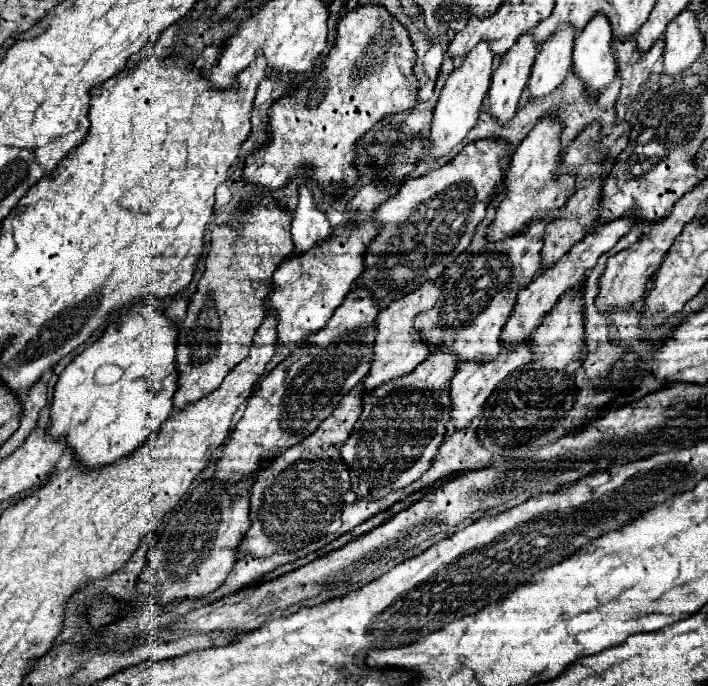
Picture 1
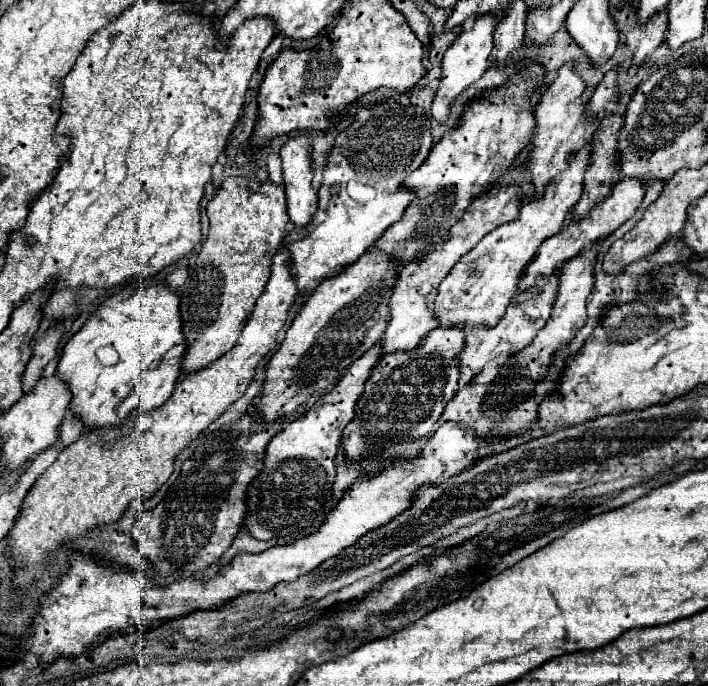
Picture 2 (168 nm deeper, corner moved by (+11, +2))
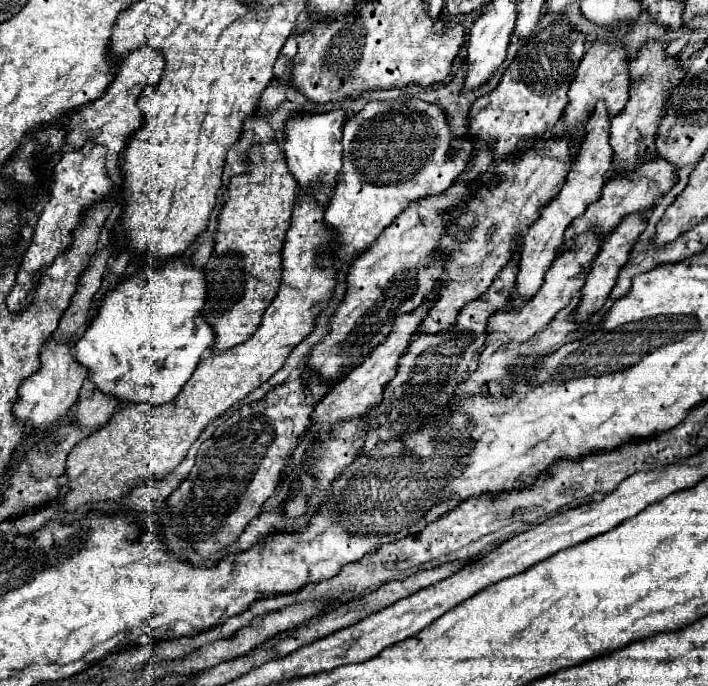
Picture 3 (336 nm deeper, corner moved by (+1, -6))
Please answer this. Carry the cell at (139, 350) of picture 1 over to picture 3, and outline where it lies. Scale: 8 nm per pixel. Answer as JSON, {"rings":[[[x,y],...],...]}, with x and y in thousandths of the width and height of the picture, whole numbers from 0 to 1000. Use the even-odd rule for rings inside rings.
{"rings":[[[250,378],[236,380],[229,388],[205,386],[201,395],[174,407],[157,427],[145,433],[140,456],[129,468],[120,488],[106,500],[106,523],[126,538],[126,547],[140,570],[160,579],[174,579],[174,587],[239,587],[273,547],[290,509],[304,500],[304,483],[284,462],[290,439],[292,410],[284,389]]]}

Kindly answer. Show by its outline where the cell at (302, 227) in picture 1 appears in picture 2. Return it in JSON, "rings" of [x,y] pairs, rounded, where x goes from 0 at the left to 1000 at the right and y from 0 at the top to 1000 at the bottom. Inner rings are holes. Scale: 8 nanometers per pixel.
{"rings":[[[434,197],[408,203],[397,217],[397,235],[400,235],[400,264],[403,264],[403,281],[405,281],[405,308],[417,331],[434,331],[448,308],[448,281],[442,278],[442,252],[439,252],[439,203]]]}

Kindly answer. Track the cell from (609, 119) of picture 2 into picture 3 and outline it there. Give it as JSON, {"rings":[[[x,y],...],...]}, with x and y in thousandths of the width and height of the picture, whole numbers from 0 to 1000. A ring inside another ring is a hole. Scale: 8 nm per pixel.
{"rings":[[[917,57],[900,83],[888,92],[891,101],[891,133],[883,159],[863,173],[863,214],[869,220],[869,243],[891,243],[891,238],[903,235],[903,211],[922,211],[934,173],[942,168],[942,144],[948,133],[968,112],[965,98],[953,98],[953,86],[942,86],[936,74],[931,74],[931,60]]]}

